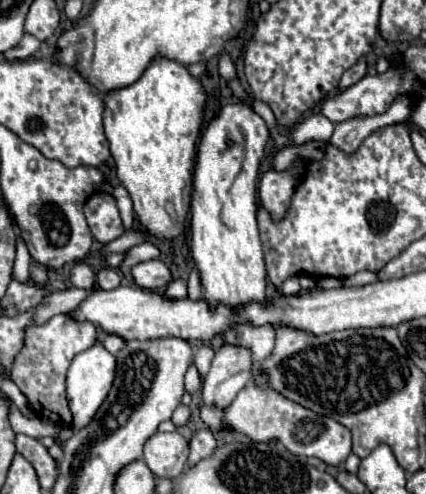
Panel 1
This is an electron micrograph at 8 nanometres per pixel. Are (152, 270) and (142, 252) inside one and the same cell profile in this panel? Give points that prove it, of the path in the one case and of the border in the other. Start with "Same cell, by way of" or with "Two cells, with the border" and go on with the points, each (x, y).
Two cells, with the border (132, 283), (133, 278), (132, 272), (130, 272), (130, 270), (132, 270), (132, 268), (135, 265), (138, 265), (140, 262), (159, 259)

